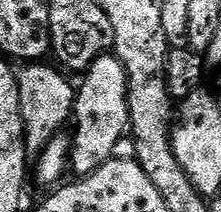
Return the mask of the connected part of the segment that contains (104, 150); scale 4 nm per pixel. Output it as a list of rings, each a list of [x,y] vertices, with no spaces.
[[[106,55],[95,59],[91,67],[84,70],[85,82],[79,85],[75,93],[73,102],[73,116],[71,132],[71,148],[69,151],[69,164],[72,172],[77,177],[86,177],[89,173],[95,172],[103,163],[114,160],[117,144],[121,141],[121,136],[130,132],[129,128],[129,76],[123,67],[123,63],[115,55]]]

